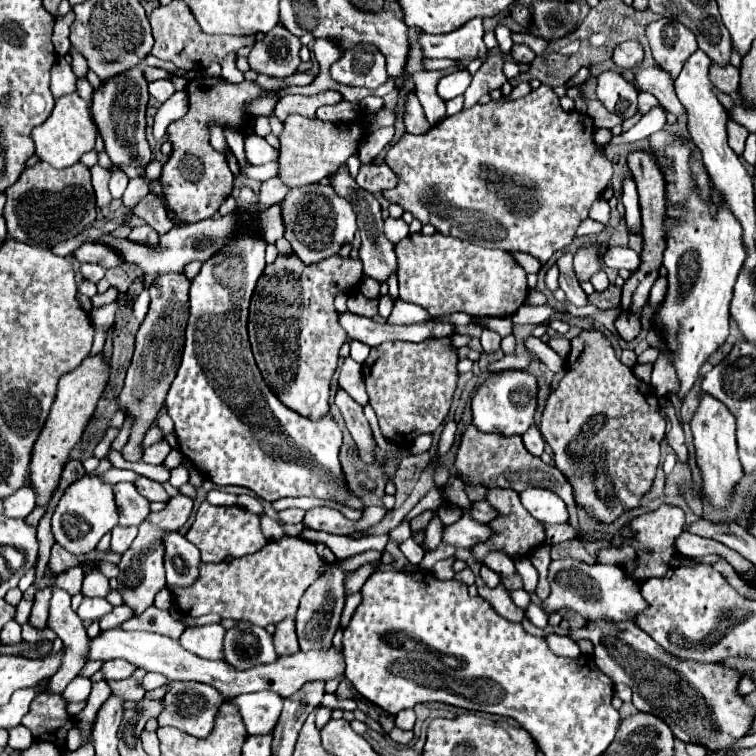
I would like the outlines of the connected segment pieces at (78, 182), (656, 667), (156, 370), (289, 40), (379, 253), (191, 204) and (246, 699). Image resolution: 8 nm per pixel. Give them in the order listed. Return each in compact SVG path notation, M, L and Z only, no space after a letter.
M42 162L26 168L16 184L6 190L4 218L8 224L8 236L30 246L52 248L58 242L74 238L96 220L96 196L90 168L80 162L66 170L54 170L50 164Z
M604 620L588 622L586 628L577 631L569 631L569 637L575 641L589 639L594 642L594 662L596 666L610 676L614 682L622 682L632 688L632 704L640 712L648 712L664 720L676 738L684 742L698 742L704 744L708 750L732 750L732 744L736 738L744 736L752 724L752 710L744 702L742 696L736 692L736 684L740 680L738 672L730 668L722 668L720 664L698 664L692 660L678 660L670 652L666 652L660 644L656 644L644 630L640 630L632 622L622 624L610 624Z
M170 272L170 274L158 276L148 286L148 292L150 292L150 310L138 328L134 358L128 368L124 388L118 396L120 408L136 416L136 424L132 428L130 440L122 450L122 456L128 462L138 462L142 458L142 452L140 452L142 438L146 430L150 428L152 420L158 416L160 408L164 406L166 392L180 366L180 358L184 350L184 332L186 332L186 324L190 316L190 296L188 296L190 278L184 272Z
M278 22L268 34L264 34L262 40L252 46L248 62L258 74L286 78L294 74L300 64L300 48L300 38L290 34L282 22Z
M342 164L338 168L338 172L334 172L330 176L330 186L334 188L334 192L338 192L338 196L346 198L356 216L358 216L358 230L360 230L360 236L362 236L362 246L360 246L360 260L364 264L364 274L378 280L378 282L386 282L388 276L396 270L396 254L394 254L394 246L390 244L390 240L384 236L382 232L382 214L380 214L380 202L374 198L374 194L366 192L364 188L360 188L356 184L356 180L350 176L348 172L348 166Z
M206 76L192 78L186 86L188 94L188 112L184 118L174 120L166 134L172 144L172 154L168 162L162 166L162 192L166 200L166 208L172 214L172 220L180 226L194 224L206 218L212 218L224 198L232 192L234 176L228 168L228 160L224 154L212 150L210 146L210 126L216 124L220 128L236 128L240 132L246 132L250 126L250 104L262 96L274 96L274 90L266 90L256 84L256 80L244 80L240 84L226 82L224 78L216 78L216 84L210 86L210 80Z
M256 692L224 698L224 702L230 702L240 710L248 734L266 734L278 722L284 698L276 692Z

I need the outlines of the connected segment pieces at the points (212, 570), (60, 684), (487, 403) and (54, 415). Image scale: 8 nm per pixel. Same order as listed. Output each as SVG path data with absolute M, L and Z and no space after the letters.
M282 536L280 540L266 542L262 550L234 558L232 562L202 562L194 584L190 584L188 588L166 588L170 590L180 614L202 616L216 612L222 618L250 620L252 624L268 626L296 614L302 594L318 578L318 572L322 572L322 564L324 560L316 554L314 544L296 536Z
M52 572L48 578L48 590L52 592L50 598L50 616L48 616L48 628L54 630L60 640L66 644L66 660L62 662L62 668L48 680L46 692L58 694L64 692L66 686L78 676L80 668L86 660L82 660L82 652L86 652L88 634L82 626L82 620L70 606L70 594L56 586L58 572Z
M508 370L499 373L495 379L488 378L488 382L484 382L472 396L472 424L478 426L482 432L498 432L506 436L524 434L534 422L537 392L536 377L526 371Z
M102 354L98 356L88 356L82 360L82 364L68 372L66 376L60 378L58 382L58 394L56 400L52 404L52 410L46 418L46 424L40 432L40 438L36 440L36 446L32 450L32 462L30 462L30 482L32 488L36 492L36 506L48 506L48 502L52 500L58 484L60 484L60 476L62 470L68 462L70 452L74 450L74 446L80 442L84 426L88 424L90 416L94 414L94 408L98 404L98 398L102 396L106 382L108 382L108 372L110 366L104 362Z

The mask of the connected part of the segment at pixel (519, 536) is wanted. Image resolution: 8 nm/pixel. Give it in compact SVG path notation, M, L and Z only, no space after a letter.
M488 488L488 494L486 494L486 502L496 508L498 516L494 520L490 520L490 538L484 540L484 542L478 542L470 548L472 556L478 560L478 562L484 562L484 558L490 554L490 552L502 552L506 556L510 556L512 560L518 560L518 558L524 558L524 556L530 556L538 546L542 546L542 542L546 540L546 532L544 532L544 526L542 522L534 520L526 508L522 508L522 502L520 502L520 494L516 490L510 490L510 488Z

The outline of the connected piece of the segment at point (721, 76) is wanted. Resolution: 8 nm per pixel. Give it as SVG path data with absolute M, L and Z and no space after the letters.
M714 62L710 66L710 82L720 92L736 96L736 94L740 94L740 68L736 68L732 64L720 66Z

